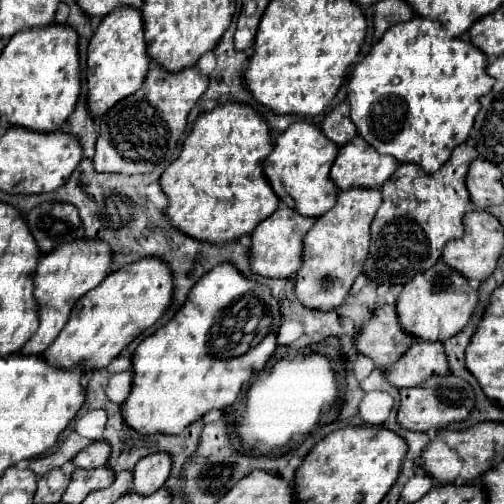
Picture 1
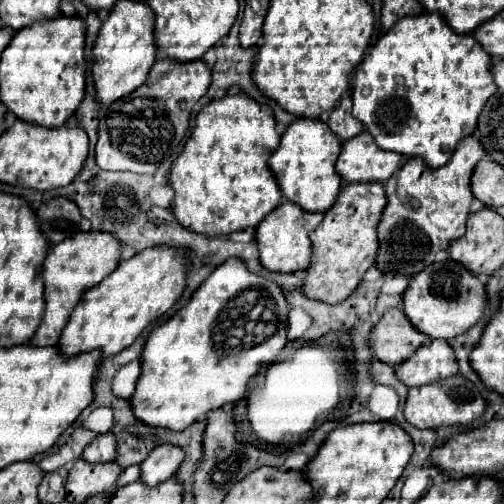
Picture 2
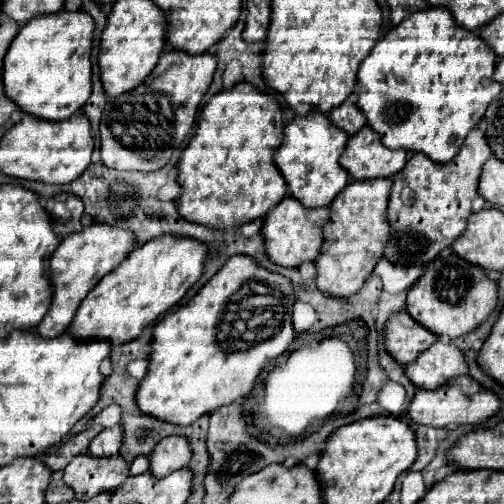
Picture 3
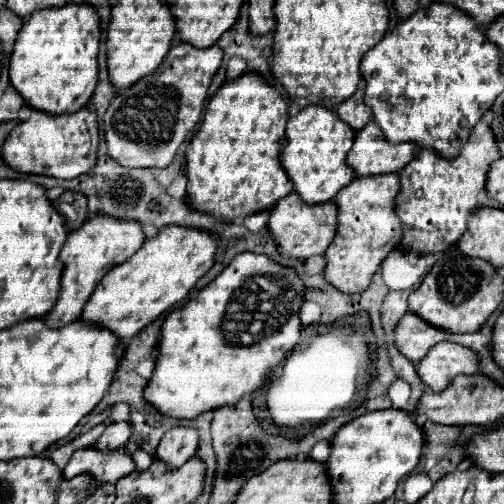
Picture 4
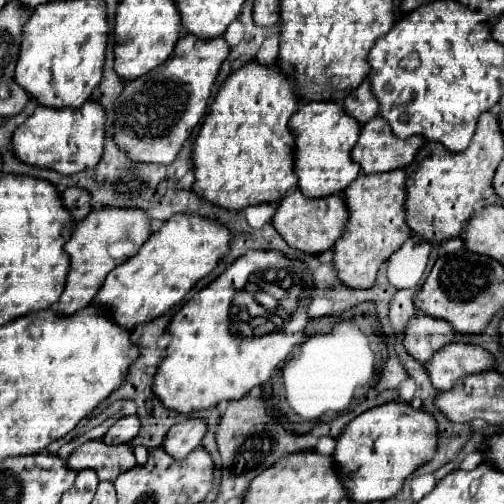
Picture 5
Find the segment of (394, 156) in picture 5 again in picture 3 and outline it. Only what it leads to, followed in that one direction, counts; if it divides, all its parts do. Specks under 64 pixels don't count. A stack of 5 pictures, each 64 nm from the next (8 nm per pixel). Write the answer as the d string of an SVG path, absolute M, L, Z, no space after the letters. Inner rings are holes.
M364 126L348 140L340 160L354 180L386 178L404 168L408 162L408 152L386 148L380 140L380 134L374 132L374 128Z

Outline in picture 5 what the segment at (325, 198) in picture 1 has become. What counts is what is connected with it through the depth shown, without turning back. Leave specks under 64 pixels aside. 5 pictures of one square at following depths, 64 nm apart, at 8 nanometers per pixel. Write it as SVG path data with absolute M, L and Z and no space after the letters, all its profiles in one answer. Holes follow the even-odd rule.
M306 102L300 106L298 114L292 116L290 128L296 134L296 174L298 186L306 196L320 198L344 192L352 180L360 176L360 164L356 164L350 156L358 136L360 124L344 112L344 108L336 102Z

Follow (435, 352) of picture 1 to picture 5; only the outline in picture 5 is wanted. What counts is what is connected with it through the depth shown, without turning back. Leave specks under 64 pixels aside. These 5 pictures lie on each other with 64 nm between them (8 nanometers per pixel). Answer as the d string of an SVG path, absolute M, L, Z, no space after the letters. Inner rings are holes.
M452 342L434 354L426 368L432 384L444 392L470 374L494 370L496 362L494 356L478 344Z

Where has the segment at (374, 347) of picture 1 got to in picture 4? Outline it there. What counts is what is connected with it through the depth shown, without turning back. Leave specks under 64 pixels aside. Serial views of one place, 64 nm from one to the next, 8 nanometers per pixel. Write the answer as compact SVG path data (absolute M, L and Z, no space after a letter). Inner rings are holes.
M408 312L396 326L396 346L412 362L420 362L430 348L444 342L446 336L446 330L428 324L414 312Z

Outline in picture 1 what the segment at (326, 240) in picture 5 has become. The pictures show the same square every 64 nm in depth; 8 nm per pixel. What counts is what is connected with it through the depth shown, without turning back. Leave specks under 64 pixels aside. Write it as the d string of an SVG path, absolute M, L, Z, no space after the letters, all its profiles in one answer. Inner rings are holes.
M284 204L278 206L278 210L272 216L268 216L260 226L256 226L256 230L252 232L252 246L250 246L252 270L256 274L268 276L268 278L296 276L296 272L300 270L300 264L304 260L304 256L302 256L304 236L314 226L314 222L316 222L316 218L304 218L294 208L288 208Z

